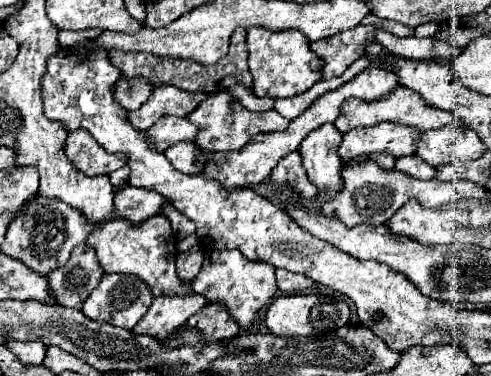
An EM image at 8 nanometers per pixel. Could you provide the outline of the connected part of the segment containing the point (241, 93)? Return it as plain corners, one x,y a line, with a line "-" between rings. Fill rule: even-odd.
232,85
230,89
228,89
228,93
244,107
244,109
248,109
248,111
268,111
268,109
272,109
274,105
274,99
270,99
270,97
266,97
266,99
258,99
254,93
250,93
248,91
248,87
244,87
244,85

